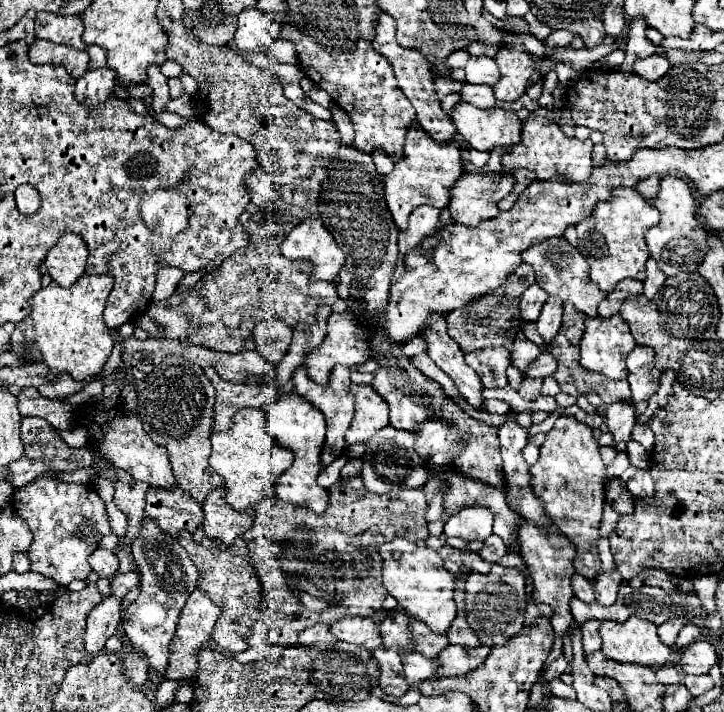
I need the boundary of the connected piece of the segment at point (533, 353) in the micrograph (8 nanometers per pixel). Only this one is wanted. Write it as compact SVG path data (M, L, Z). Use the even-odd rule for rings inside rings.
M521 326L519 332L515 334L513 352L511 352L511 360L519 370L523 370L529 362L533 362L541 354L539 347L525 338L523 330L525 326Z

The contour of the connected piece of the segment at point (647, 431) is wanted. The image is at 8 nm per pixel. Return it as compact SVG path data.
M636 423L633 432L632 432L632 440L641 442L641 445L647 450L650 451L654 446L654 434L652 430L646 424L641 424L639 427L639 423Z

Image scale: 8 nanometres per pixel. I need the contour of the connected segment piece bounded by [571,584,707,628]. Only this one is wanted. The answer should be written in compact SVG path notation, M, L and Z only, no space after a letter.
M623 584L621 588L619 588L619 596L617 596L617 602L615 604L611 604L611 606L599 606L599 604L585 604L585 602L581 602L579 598L575 598L573 596L573 606L571 606L571 610L573 610L573 618L575 618L575 622L577 624L583 624L583 622L587 622L587 620L615 620L615 622L625 622L629 616L637 616L637 618L645 618L645 620L651 620L653 624L657 624L657 626L661 626L665 620L669 620L669 618L677 618L677 616L683 616L687 622L693 622L693 624L697 624L699 628L703 628L703 620L705 620L705 612L693 612L691 608L687 608L687 606L679 606L677 602L675 602L675 598L673 596L667 596L661 588L657 588L657 586L641 586L641 588L633 588L633 586L629 586L629 584Z

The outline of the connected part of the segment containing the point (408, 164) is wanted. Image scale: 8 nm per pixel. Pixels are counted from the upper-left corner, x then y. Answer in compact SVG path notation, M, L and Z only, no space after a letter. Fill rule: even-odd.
M413 124L405 138L405 156L395 164L393 172L385 176L385 200L397 228L399 230L407 228L409 214L417 206L425 204L433 208L445 208L449 204L449 190L453 188L453 184L461 174L463 174L461 148L455 142L437 144L435 140L429 138L427 132L421 130L421 126Z

